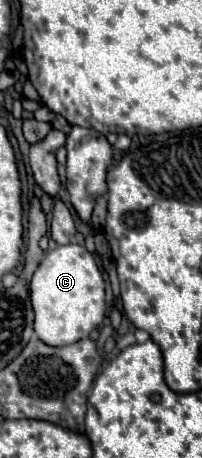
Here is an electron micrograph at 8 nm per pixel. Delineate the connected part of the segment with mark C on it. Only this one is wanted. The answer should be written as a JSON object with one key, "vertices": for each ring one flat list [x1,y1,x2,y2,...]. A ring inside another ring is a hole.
{"vertices":[[59,245,47,251,31,277,29,293,35,311,35,333,47,345,63,347,81,341,105,317,105,281,83,245]]}

